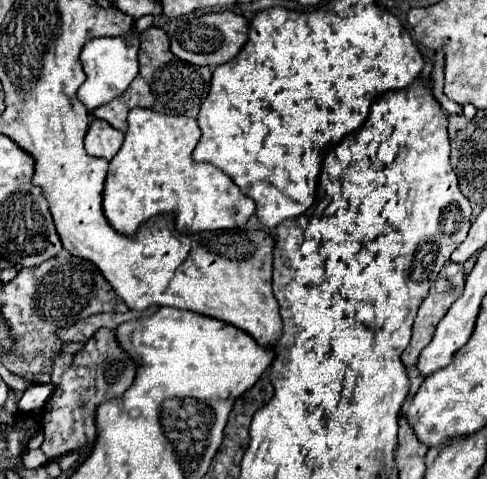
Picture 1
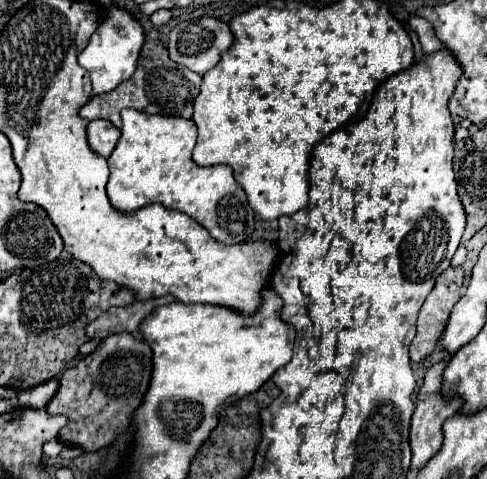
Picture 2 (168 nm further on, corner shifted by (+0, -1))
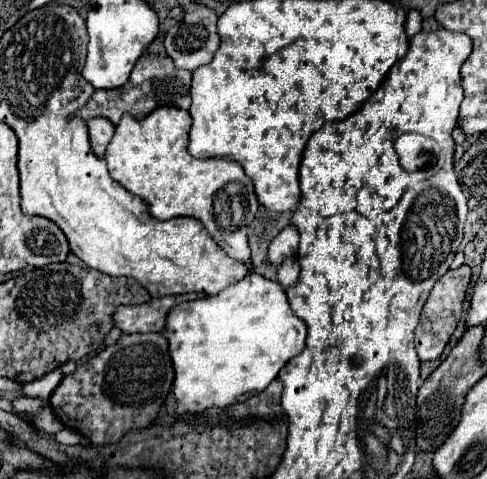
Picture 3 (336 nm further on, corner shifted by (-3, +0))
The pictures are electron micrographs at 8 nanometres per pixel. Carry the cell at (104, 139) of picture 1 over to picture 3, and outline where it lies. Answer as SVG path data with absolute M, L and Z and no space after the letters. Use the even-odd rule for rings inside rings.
M92 118L88 120L88 136L90 136L90 146L92 146L92 152L102 158L104 152L106 152L106 146L112 138L112 132L114 132L114 124L110 120L104 120L104 118Z

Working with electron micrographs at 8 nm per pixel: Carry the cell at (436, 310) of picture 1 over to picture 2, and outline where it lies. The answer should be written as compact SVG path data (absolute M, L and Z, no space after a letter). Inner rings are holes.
M449 267L439 277L437 283L423 303L423 309L419 311L417 319L417 335L409 347L411 363L423 361L437 345L451 307L461 299L463 291L463 267Z

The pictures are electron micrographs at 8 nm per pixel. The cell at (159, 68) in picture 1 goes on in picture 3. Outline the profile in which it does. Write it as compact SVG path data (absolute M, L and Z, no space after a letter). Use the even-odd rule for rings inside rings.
M146 52L136 62L136 66L124 86L114 88L114 90L96 90L90 96L88 104L84 108L80 108L80 112L76 112L76 116L80 116L82 120L104 116L112 124L118 124L122 114L126 114L126 112L134 118L144 118L154 108L160 108L160 106L176 106L176 108L188 110L190 108L190 82L192 82L192 74L188 70L178 70L166 54Z

